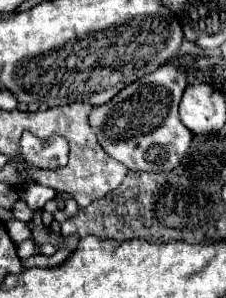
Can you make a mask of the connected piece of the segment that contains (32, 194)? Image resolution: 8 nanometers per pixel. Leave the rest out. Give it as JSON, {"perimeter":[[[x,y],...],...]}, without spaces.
{"perimeter":[[[28,183],[24,189],[18,189],[18,197],[20,197],[32,211],[38,211],[38,209],[44,207],[46,201],[50,201],[50,199],[56,197],[56,191],[50,189],[50,187],[38,185],[38,183]]]}

